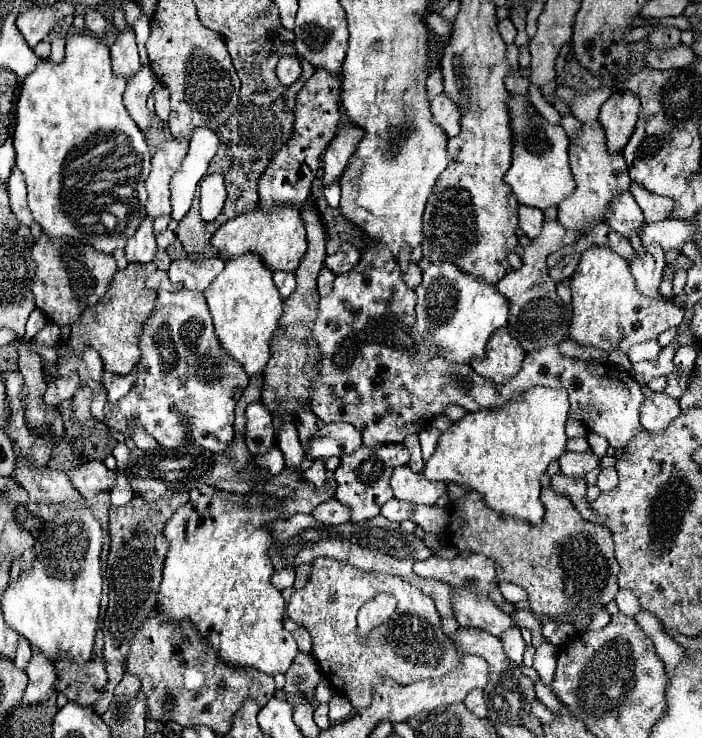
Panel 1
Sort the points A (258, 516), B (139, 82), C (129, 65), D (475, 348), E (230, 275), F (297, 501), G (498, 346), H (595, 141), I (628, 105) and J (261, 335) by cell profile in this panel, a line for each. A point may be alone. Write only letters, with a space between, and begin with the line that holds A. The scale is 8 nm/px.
A F
B
C
D
E J
G
H
I

